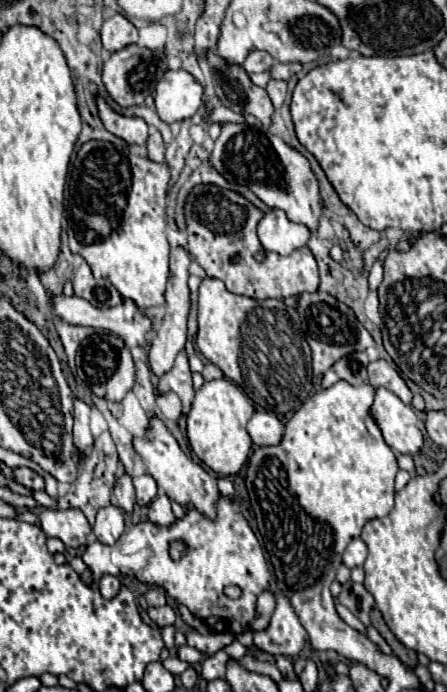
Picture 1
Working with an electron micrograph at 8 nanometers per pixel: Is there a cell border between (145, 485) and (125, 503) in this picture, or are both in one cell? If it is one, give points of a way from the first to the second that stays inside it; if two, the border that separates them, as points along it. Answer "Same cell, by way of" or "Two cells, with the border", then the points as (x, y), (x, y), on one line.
Two cells, with the border (132, 477), (132, 481), (135, 487), (137, 505)

